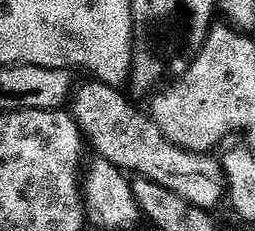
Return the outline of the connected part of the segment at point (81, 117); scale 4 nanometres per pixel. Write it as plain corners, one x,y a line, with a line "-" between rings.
89,80
77,87
72,95
72,113
82,130
82,137
97,157
116,164
116,168
131,175
160,184
168,192
180,196
188,204
214,212
226,198
226,178
217,157
193,154
172,144
156,128
154,119
145,109
137,110
135,103
117,86

